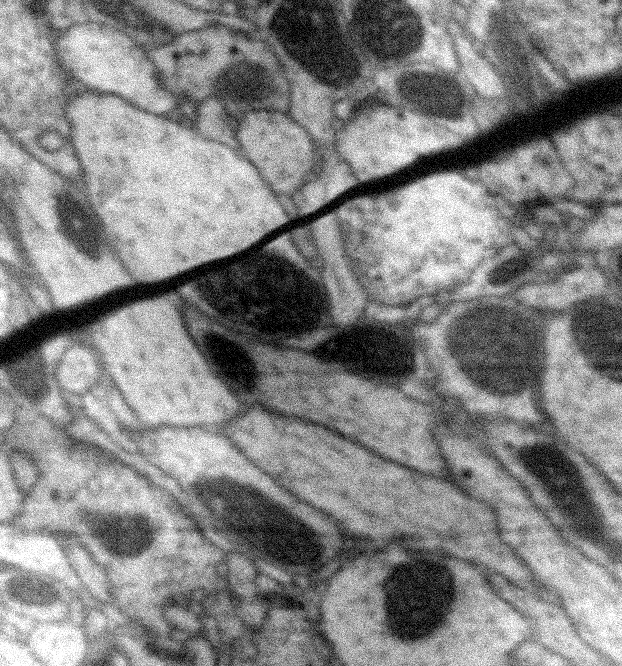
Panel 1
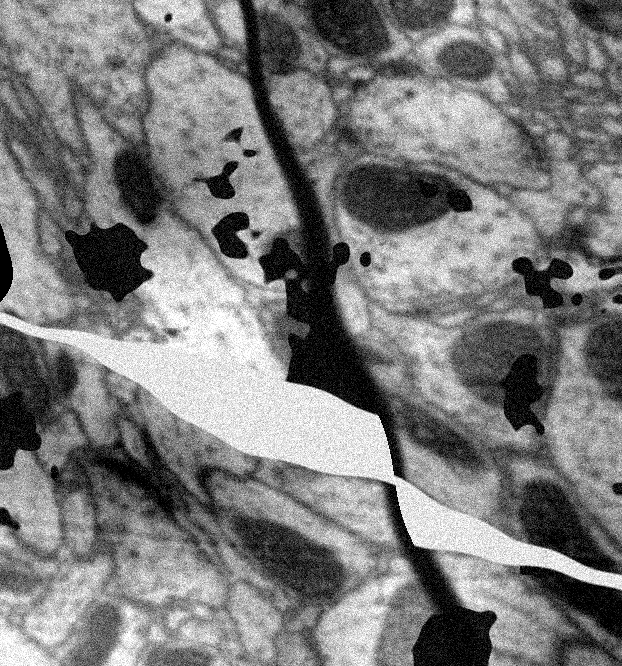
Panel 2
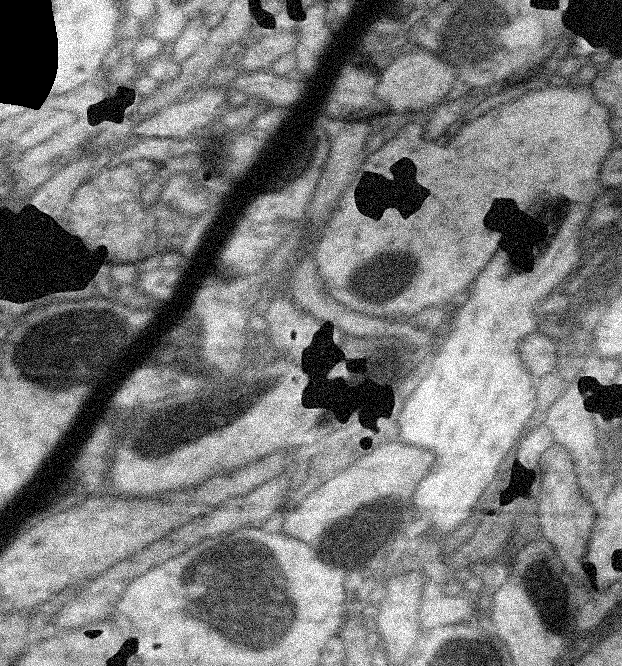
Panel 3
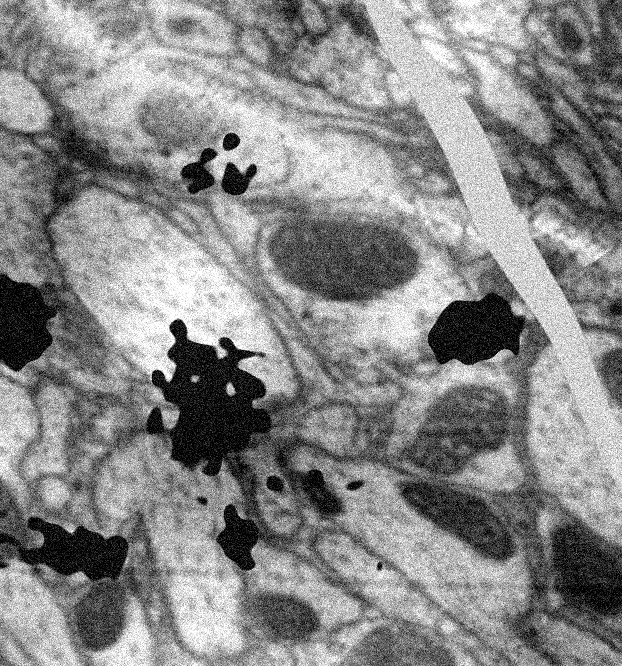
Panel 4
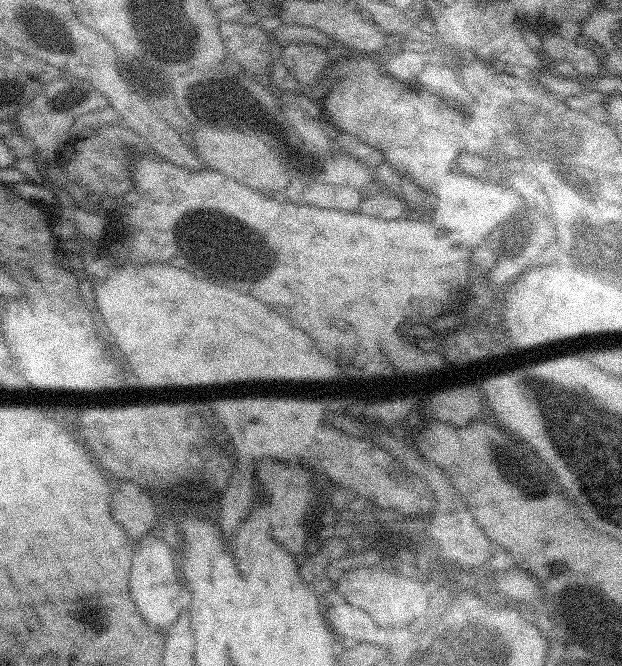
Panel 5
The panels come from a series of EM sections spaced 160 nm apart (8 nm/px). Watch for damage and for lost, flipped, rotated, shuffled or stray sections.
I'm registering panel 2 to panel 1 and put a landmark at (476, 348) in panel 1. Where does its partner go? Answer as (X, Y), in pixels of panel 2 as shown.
(487, 358)

